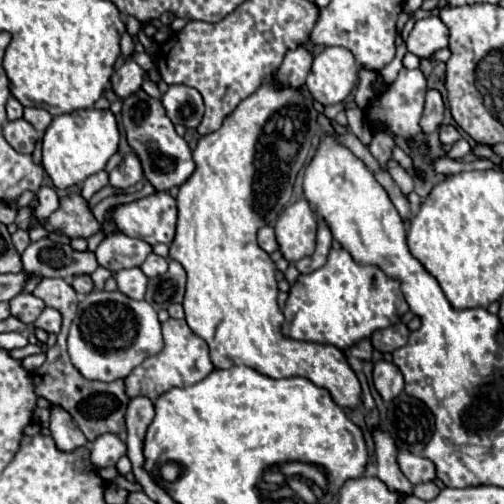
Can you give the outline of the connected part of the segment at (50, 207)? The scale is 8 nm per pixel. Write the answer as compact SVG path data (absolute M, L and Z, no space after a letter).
M40 187L36 197L38 197L38 207L32 211L32 217L34 217L40 225L44 225L46 219L58 209L58 195L56 195L56 191L50 189L50 187Z

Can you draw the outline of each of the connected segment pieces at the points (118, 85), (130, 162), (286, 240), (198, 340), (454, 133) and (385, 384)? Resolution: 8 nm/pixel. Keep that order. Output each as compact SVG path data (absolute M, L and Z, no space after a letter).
M126 59L124 65L112 75L112 89L118 97L128 97L132 93L136 93L142 85L142 75L144 75L144 69L132 61L132 59Z
M126 155L124 159L122 159L122 163L110 173L110 185L114 185L114 187L132 187L132 185L136 185L138 181L142 181L142 167L140 167L140 163L138 163L138 159L136 159L136 155Z
M300 199L288 205L276 221L276 241L286 261L296 263L314 253L316 247L316 217L310 205Z
M168 319L166 323L162 323L162 335L164 335L164 349L158 355L146 357L144 363L138 365L124 379L128 397L144 395L144 397L154 401L158 395L166 393L168 389L194 385L194 383L202 381L206 375L210 375L214 371L214 365L210 361L208 343L202 337L194 335L184 319Z
M442 125L440 127L440 141L446 145L452 145L454 141L458 141L460 139L460 133L458 133L458 129L456 127L452 127L452 125Z
M388 361L374 363L374 387L378 389L384 401L392 401L394 397L398 397L400 391L404 389L404 379L400 369Z

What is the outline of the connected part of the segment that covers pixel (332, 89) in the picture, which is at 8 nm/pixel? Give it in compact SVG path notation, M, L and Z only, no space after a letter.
M326 47L314 57L306 87L318 103L328 107L344 103L356 85L356 77L358 63L354 55L350 55L344 47Z

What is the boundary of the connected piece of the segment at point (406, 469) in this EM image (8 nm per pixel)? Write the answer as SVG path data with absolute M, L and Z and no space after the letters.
M398 453L398 465L400 465L400 471L406 475L406 479L412 485L434 481L434 477L436 477L434 463L428 461L426 457L418 457L414 453Z

